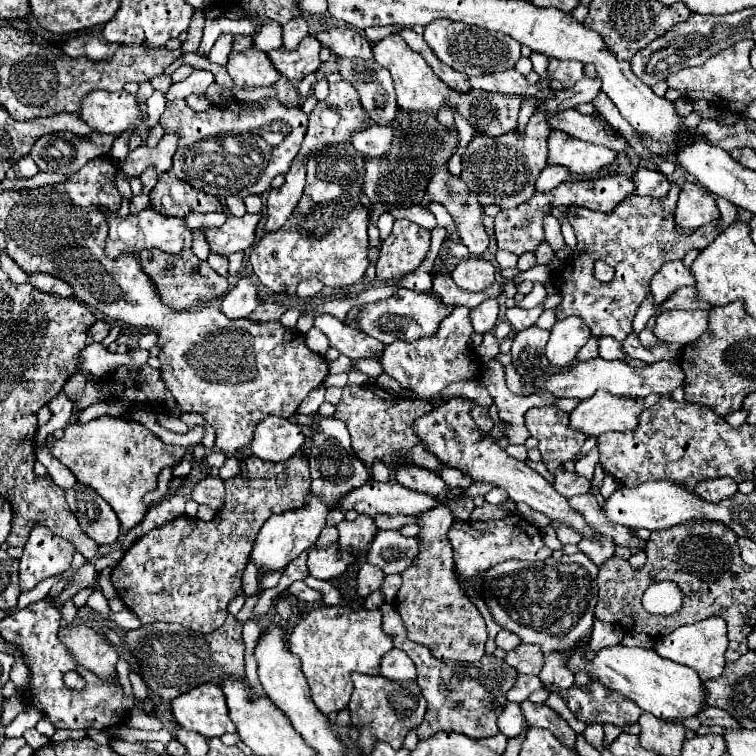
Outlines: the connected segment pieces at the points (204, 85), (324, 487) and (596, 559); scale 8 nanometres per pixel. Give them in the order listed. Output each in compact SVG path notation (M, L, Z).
M194 69L188 79L184 79L182 83L174 83L170 87L170 91L164 95L166 101L172 101L172 99L178 99L178 97L188 97L192 93L196 95L205 95L208 87L214 82L214 76L210 71L204 71L204 69Z
M318 417L316 425L312 427L312 447L310 447L310 473L312 473L312 493L328 507L336 509L338 501L348 495L352 489L358 489L360 485L372 481L370 469L362 465L362 461L356 457L354 449L350 447L348 429L342 421L334 417Z
M584 537L580 543L578 543L580 551L598 567L602 567L608 559L614 557L616 553L616 543L612 537L598 537L598 539L588 539Z

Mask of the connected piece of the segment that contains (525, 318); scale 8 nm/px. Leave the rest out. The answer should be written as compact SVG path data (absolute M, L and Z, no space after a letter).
M544 301L538 307L534 307L534 309L518 309L518 307L512 307L512 309L506 309L506 319L510 321L510 325L516 331L520 331L520 329L524 329L528 325L534 325L536 319L542 315L542 311L544 311Z

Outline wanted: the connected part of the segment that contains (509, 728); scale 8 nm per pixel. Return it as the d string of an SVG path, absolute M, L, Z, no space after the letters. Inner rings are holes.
M504 703L502 713L498 717L498 729L506 735L506 737L516 737L520 735L520 731L526 727L524 715L520 711L520 705L516 703Z

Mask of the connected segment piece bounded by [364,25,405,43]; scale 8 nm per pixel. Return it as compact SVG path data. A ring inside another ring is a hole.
M387 25L387 26L380 26L380 27L369 27L368 29L364 30L365 36L369 41L377 42L380 39L383 39L386 35L391 33L398 32L404 29L405 26L403 25Z

